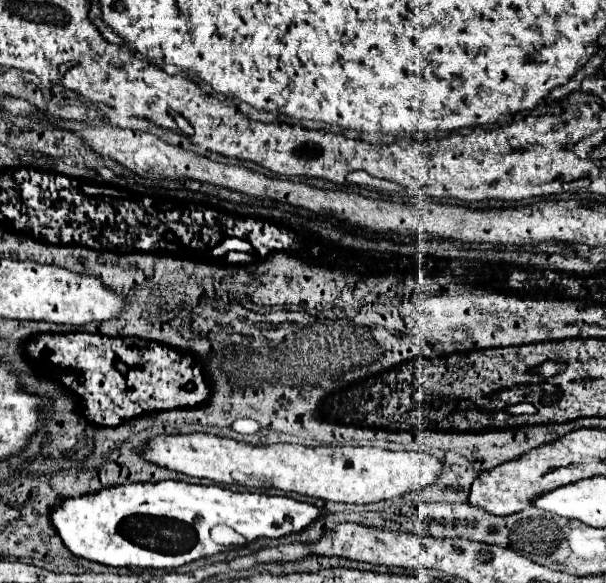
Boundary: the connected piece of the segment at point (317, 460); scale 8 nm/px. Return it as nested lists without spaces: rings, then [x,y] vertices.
[[[212,434],[156,436],[146,446],[146,460],[188,476],[214,480],[216,484],[278,488],[282,492],[298,492],[304,496],[352,504],[382,502],[408,492],[420,492],[434,484],[442,474],[442,462],[424,452],[390,452],[382,448],[354,446],[252,446]]]

